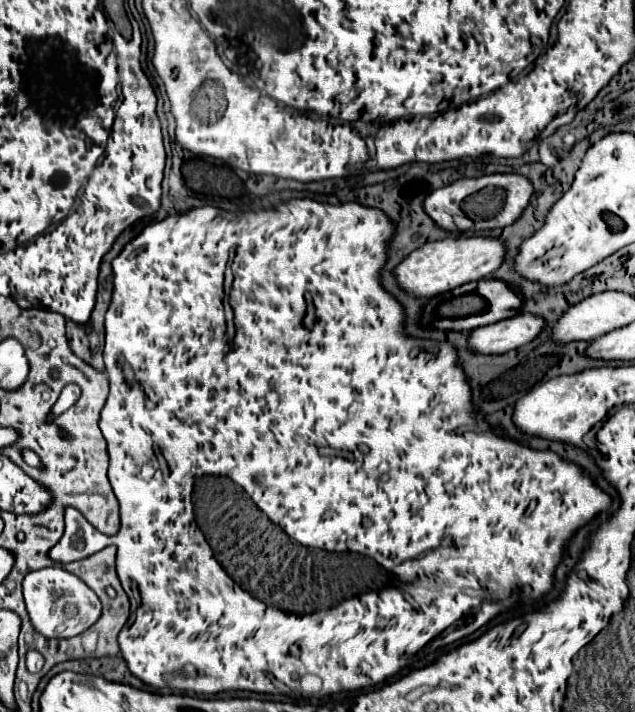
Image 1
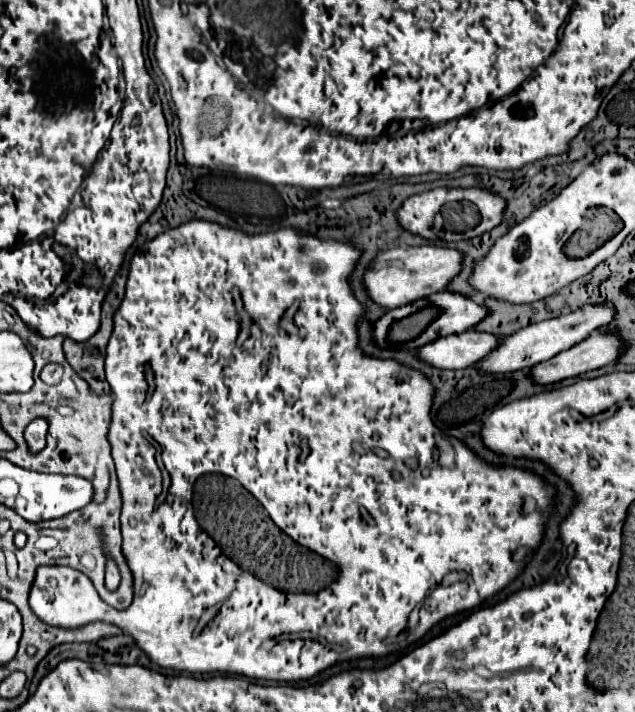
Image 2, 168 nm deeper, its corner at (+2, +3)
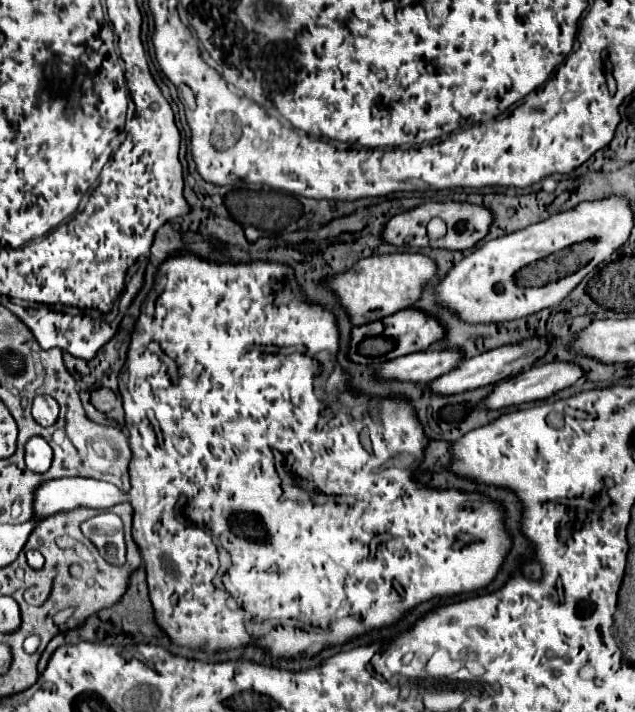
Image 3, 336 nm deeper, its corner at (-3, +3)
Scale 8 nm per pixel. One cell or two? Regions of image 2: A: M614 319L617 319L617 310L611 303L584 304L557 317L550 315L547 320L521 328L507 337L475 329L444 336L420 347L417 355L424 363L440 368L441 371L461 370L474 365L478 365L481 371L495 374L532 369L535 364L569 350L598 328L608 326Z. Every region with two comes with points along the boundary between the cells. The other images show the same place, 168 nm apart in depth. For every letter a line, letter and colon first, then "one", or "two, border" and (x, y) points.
A: two, border (503, 337), (501, 342), (478, 364)

